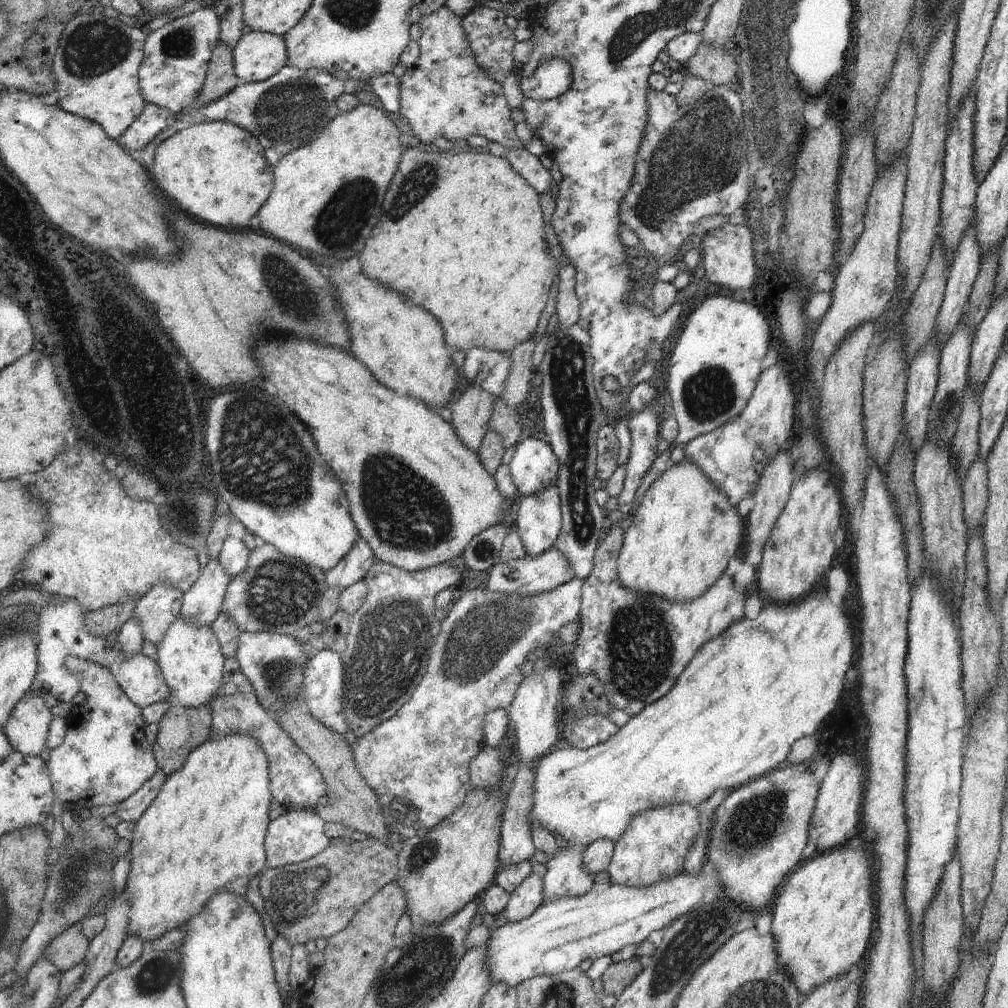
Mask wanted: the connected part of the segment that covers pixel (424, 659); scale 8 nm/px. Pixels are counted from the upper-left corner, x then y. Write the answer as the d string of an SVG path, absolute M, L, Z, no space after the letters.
M453 560L444 561L427 569L407 571L386 561L378 561L370 567L365 579L367 593L360 608L351 616L346 650L341 654L343 662L342 704L348 728L359 739L374 730L381 722L392 718L405 705L426 674L431 648L441 629L441 622L434 615L435 596L444 589L458 584L462 578Z

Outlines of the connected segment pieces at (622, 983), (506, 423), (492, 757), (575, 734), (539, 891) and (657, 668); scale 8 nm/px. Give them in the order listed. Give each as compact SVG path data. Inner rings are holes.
M636 956L617 963L611 962L606 972L601 976L605 992L603 996L612 994L618 998L642 969Z
M501 398L494 400L493 413L489 422L490 429L494 429L503 438L505 448L517 444L523 428L520 415L508 408Z
M485 745L471 760L469 775L474 789L492 788L500 780L498 774L503 770L502 757L501 750Z
M584 717L576 723L568 723L563 730L562 737L572 747L586 750L606 742L619 731L619 727L608 717Z
M532 873L509 895L503 910L504 918L508 923L520 922L531 917L543 901L543 880L537 873Z
M616 524L607 529L604 542L595 550L593 569L581 588L582 628L574 650L574 662L578 673L596 673L600 680L604 680L606 691L612 694L610 702L634 718L644 707L670 692L677 678L705 643L743 618L746 595L734 590L732 579L725 572L700 598L689 603L671 603L654 596L630 593L617 582L617 566L624 540L625 532Z

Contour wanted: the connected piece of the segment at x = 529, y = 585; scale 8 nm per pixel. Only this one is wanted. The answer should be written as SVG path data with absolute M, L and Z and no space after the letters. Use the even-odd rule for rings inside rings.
M556 547L536 558L522 557L498 563L490 572L489 582L486 584L489 589L527 595L555 589L577 576L571 562Z

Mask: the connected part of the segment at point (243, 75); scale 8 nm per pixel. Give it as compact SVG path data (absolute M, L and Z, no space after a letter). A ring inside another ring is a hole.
M250 31L242 35L233 52L233 69L240 84L257 83L282 70L288 60L284 37Z

